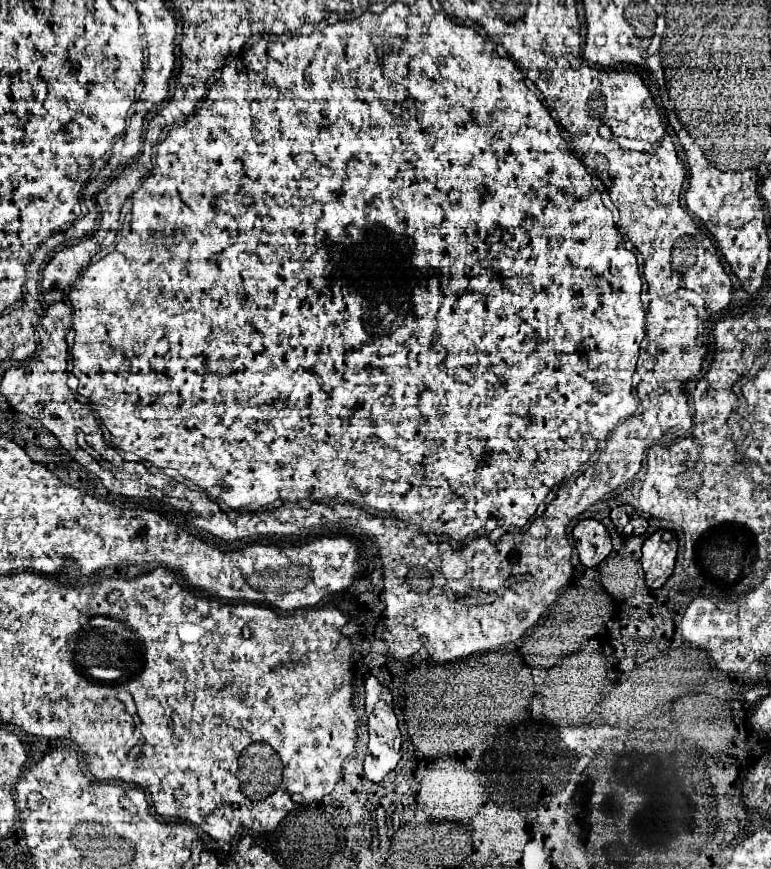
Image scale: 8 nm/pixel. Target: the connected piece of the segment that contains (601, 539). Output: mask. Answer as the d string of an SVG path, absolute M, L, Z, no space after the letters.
M581 520L573 528L575 548L583 566L597 566L611 552L611 536L609 530L599 520Z

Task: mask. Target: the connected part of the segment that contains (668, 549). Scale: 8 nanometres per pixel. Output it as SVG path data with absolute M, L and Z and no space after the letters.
M657 530L643 542L643 570L651 590L661 588L675 568L677 534L673 530Z

